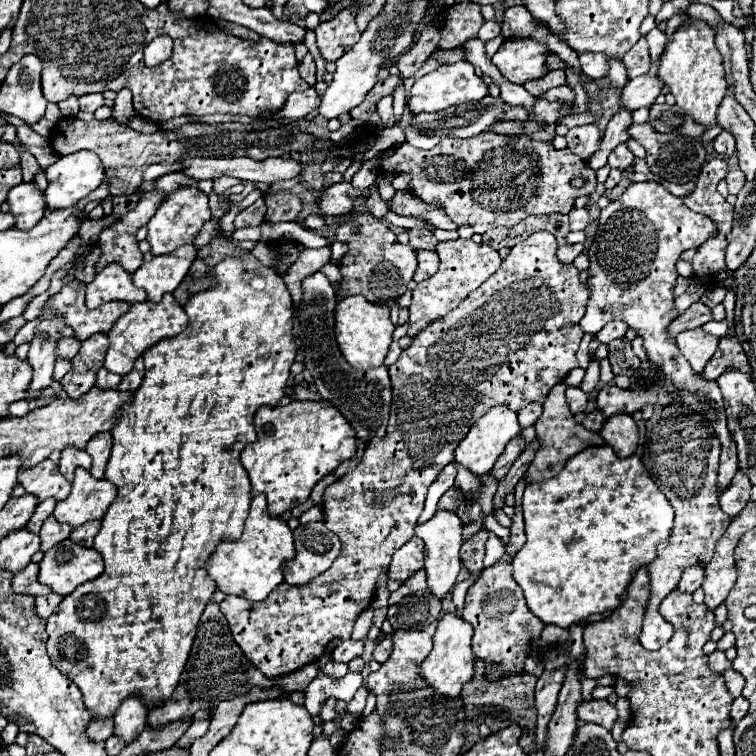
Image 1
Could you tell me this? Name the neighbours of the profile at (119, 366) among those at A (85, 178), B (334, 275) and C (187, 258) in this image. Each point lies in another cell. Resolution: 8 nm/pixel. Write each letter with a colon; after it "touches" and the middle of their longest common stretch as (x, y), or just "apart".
A: apart
B: apart
C: touches (160, 299)

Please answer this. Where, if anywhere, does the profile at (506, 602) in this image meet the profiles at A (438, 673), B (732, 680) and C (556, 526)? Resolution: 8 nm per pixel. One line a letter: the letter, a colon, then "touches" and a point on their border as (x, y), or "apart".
A: touches (471, 638)
B: apart
C: touches (513, 576)

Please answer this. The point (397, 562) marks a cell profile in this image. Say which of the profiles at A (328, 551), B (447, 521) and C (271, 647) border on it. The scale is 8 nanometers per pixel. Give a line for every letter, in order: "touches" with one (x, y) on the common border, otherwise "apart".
A: apart
B: touches (422, 549)
C: touches (397, 550)

